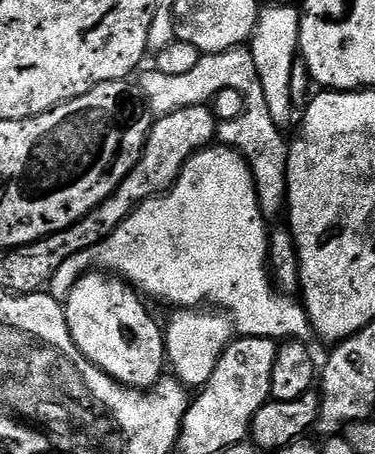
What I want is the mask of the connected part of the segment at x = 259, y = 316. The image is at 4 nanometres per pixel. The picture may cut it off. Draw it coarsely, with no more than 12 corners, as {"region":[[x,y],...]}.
{"region":[[200,150],[169,193],[63,260],[242,338],[312,343],[269,268],[248,164]]}

